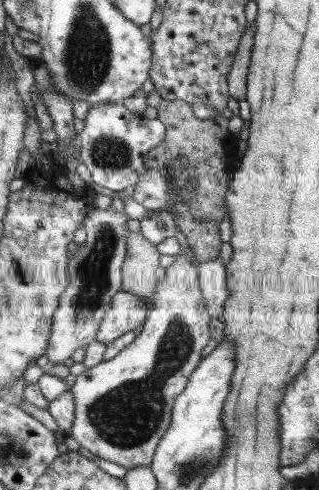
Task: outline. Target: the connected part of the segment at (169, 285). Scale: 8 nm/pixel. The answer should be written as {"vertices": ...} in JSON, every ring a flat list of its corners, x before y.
{"vertices":[[181,254,165,268,161,286,157,286,150,301,150,313,136,334,136,339,109,361,101,361,95,367,87,367,75,377,70,389,74,402,74,420,67,437,75,440,79,447,87,449,95,457,121,465,125,469,148,466,161,435,168,430,172,421,172,407,177,396,188,386,191,371,198,367,201,349,207,345,209,333,209,311,205,311,203,295,199,286,196,266]]}

